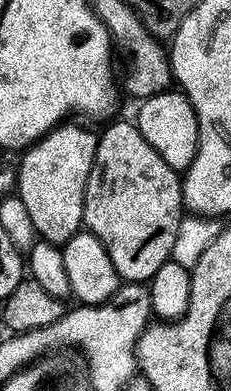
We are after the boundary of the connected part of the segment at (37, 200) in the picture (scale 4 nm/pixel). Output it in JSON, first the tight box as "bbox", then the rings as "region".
{"bbox":[17,122,98,245],"region":[[[64,122],[22,153],[17,163],[17,195],[33,220],[38,239],[64,245],[84,227],[85,186],[93,170],[98,135],[75,122]]]}

